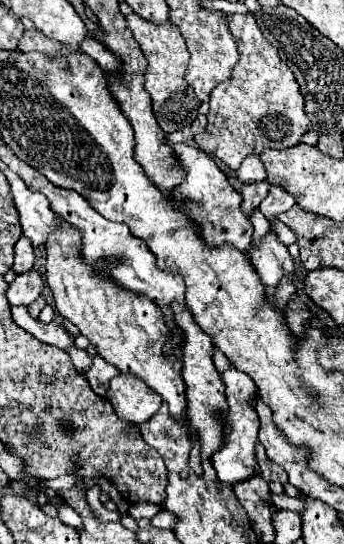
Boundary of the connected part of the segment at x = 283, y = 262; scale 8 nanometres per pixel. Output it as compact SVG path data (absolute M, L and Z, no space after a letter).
M268 231L264 239L256 247L248 247L246 255L250 257L252 265L258 267L262 281L270 287L276 287L282 275L292 275L296 279L294 261L288 253L288 247L278 239L276 231Z

